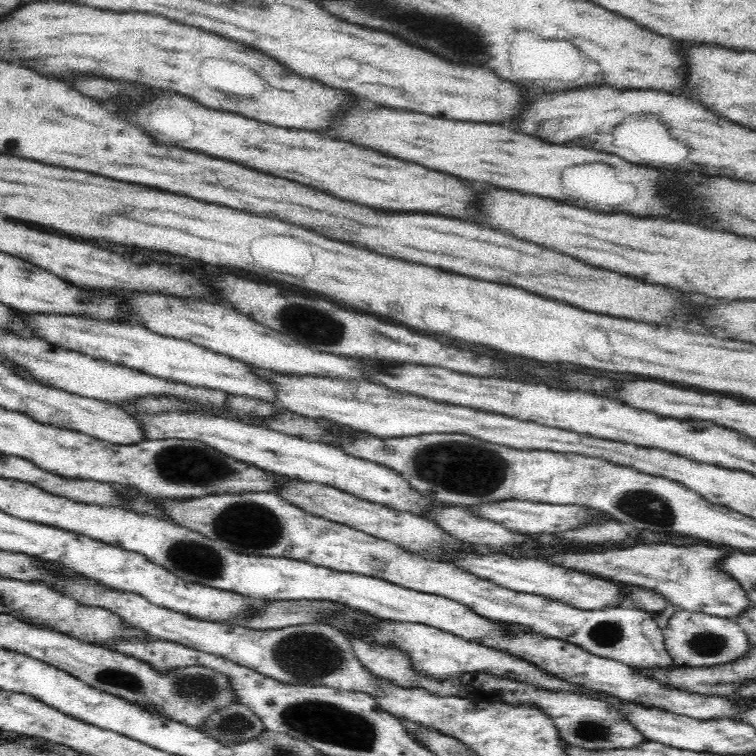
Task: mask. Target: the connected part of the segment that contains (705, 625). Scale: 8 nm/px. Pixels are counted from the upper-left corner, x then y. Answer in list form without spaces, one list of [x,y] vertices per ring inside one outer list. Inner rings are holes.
[[[682,609],[671,616],[663,630],[663,637],[664,647],[676,667],[694,668],[734,662],[742,658],[751,646],[746,633],[736,625],[735,620]]]

